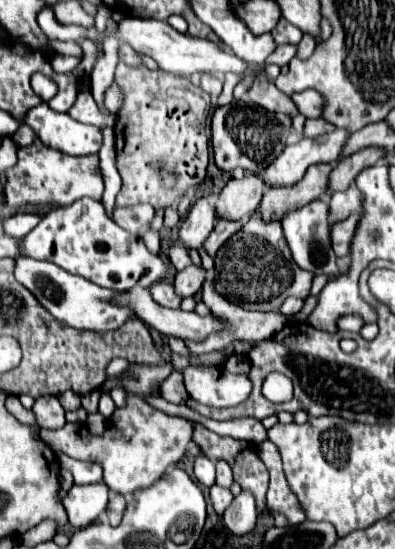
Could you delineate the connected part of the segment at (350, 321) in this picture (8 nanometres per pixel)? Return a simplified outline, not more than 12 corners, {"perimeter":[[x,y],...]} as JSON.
{"perimeter":[[356,315],[338,319],[338,329],[358,333],[362,319]]}

